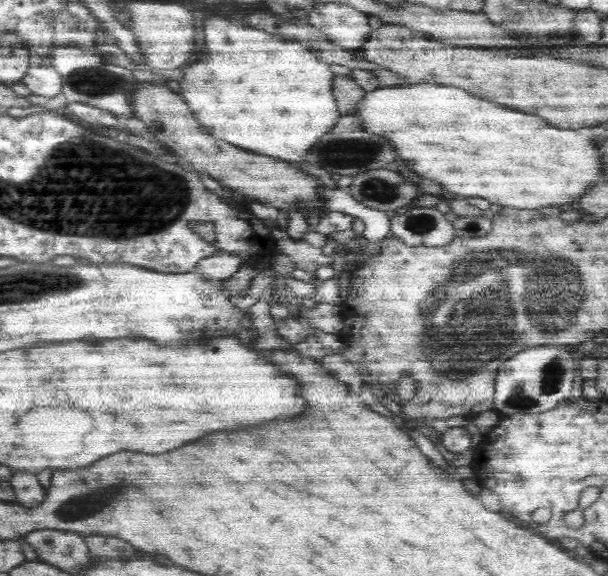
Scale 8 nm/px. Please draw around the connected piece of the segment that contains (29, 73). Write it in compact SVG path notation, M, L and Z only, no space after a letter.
M49 63L27 67L21 81L34 94L54 97L63 87L62 77Z

